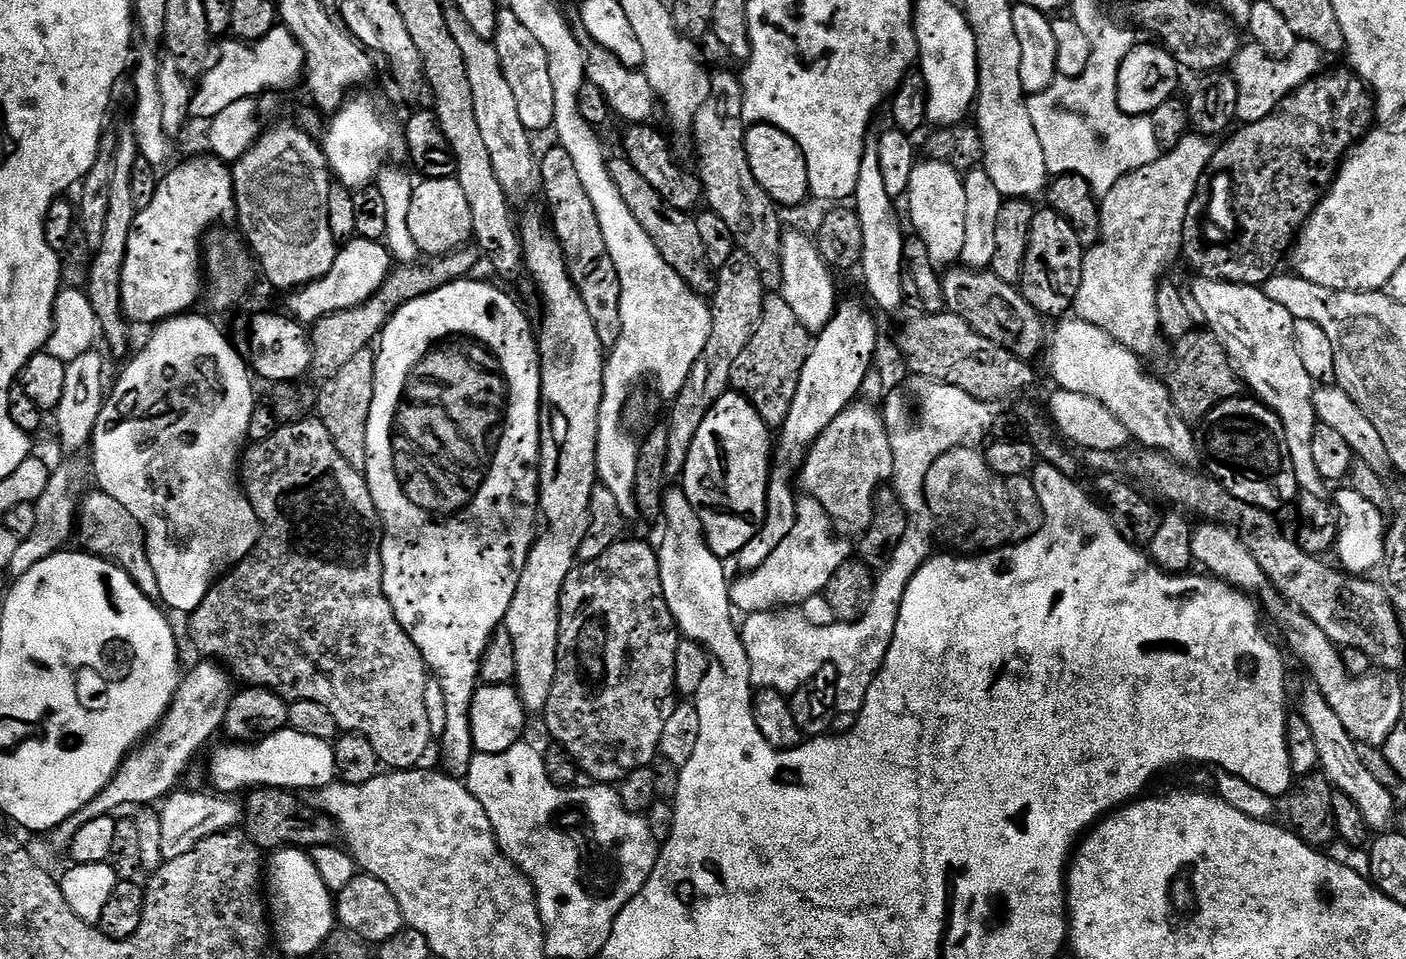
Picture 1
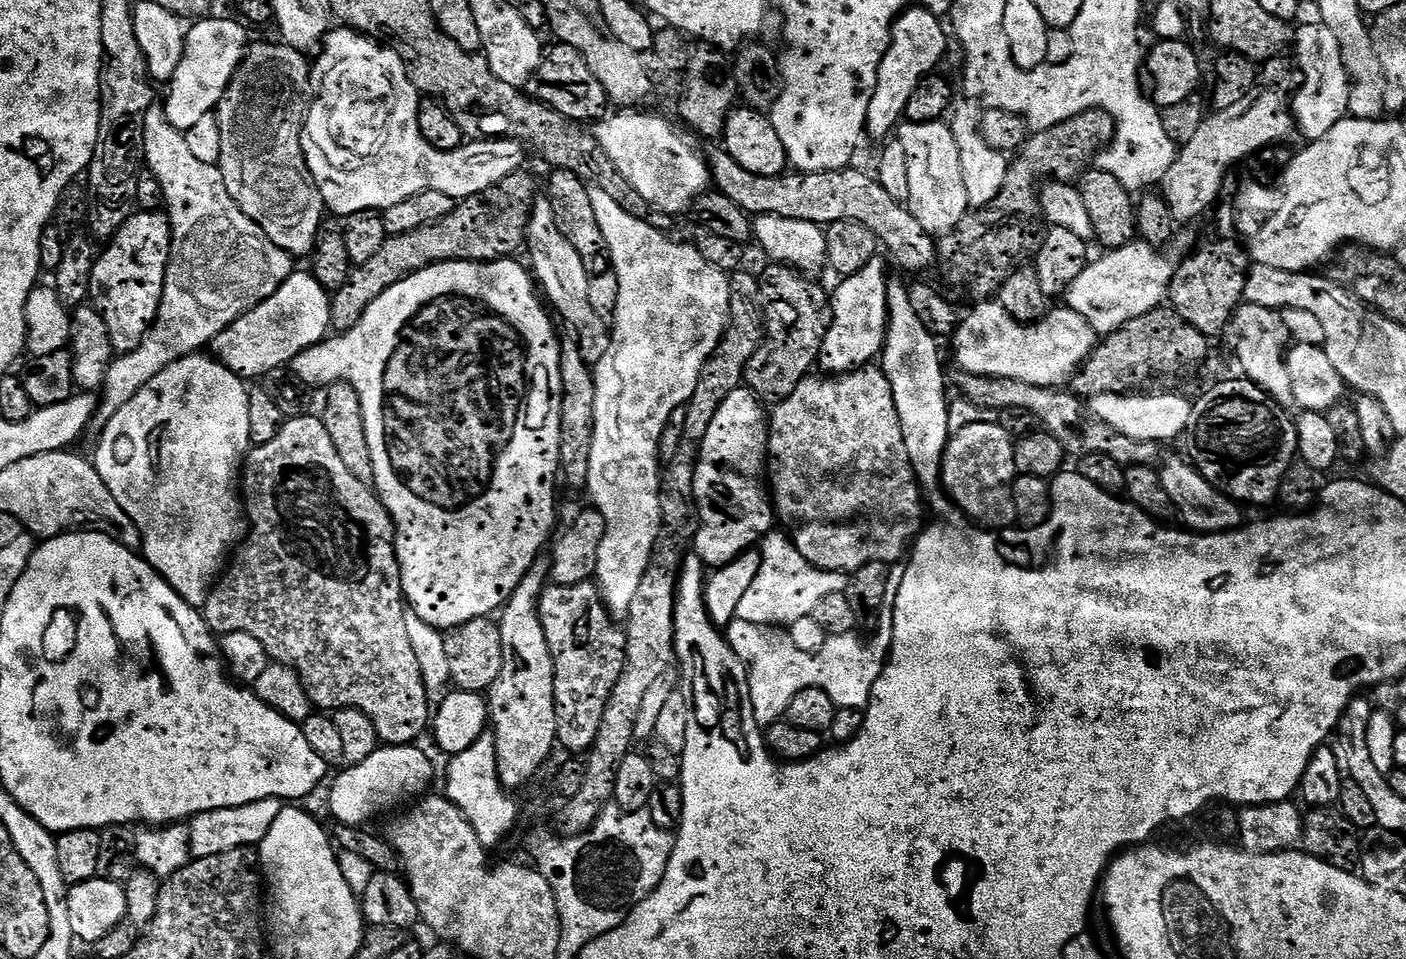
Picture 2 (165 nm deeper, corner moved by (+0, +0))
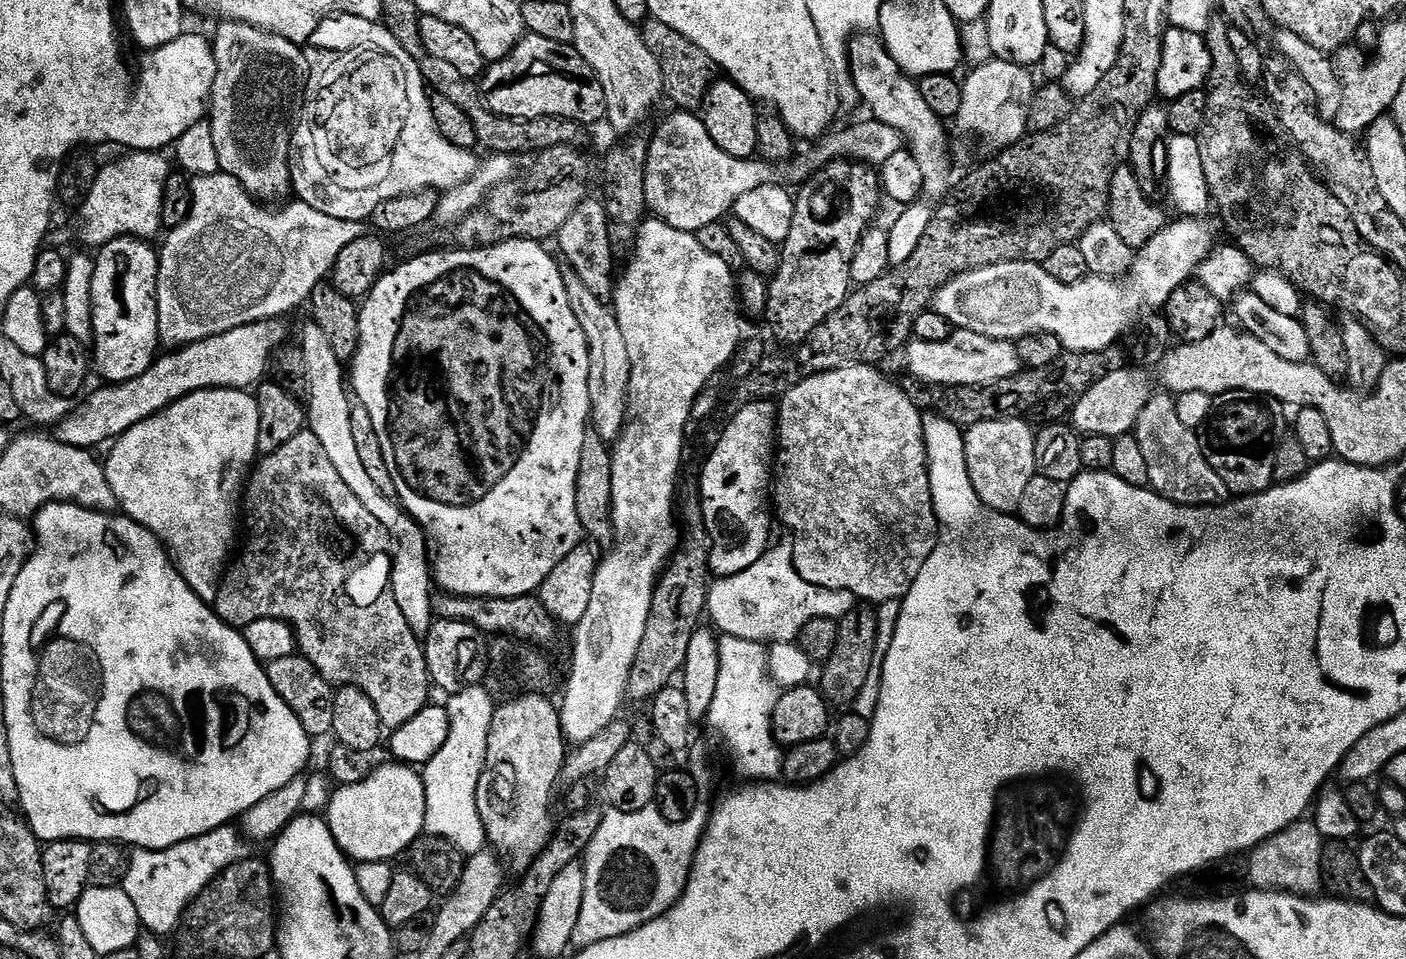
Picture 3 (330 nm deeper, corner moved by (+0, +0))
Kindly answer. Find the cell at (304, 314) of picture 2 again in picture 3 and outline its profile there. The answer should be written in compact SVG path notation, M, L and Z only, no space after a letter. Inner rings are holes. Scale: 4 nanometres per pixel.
M275 320L235 327L221 335L169 351L172 352L170 354L163 353L138 378L124 383L101 385L100 389L62 419L68 424L68 432L64 432L61 422L58 423L55 439L75 448L90 450L98 444L108 444L119 439L122 433L132 429L138 422L145 421L190 393L212 388L246 390L257 385L265 377L271 355L287 341L283 324L283 321Z

